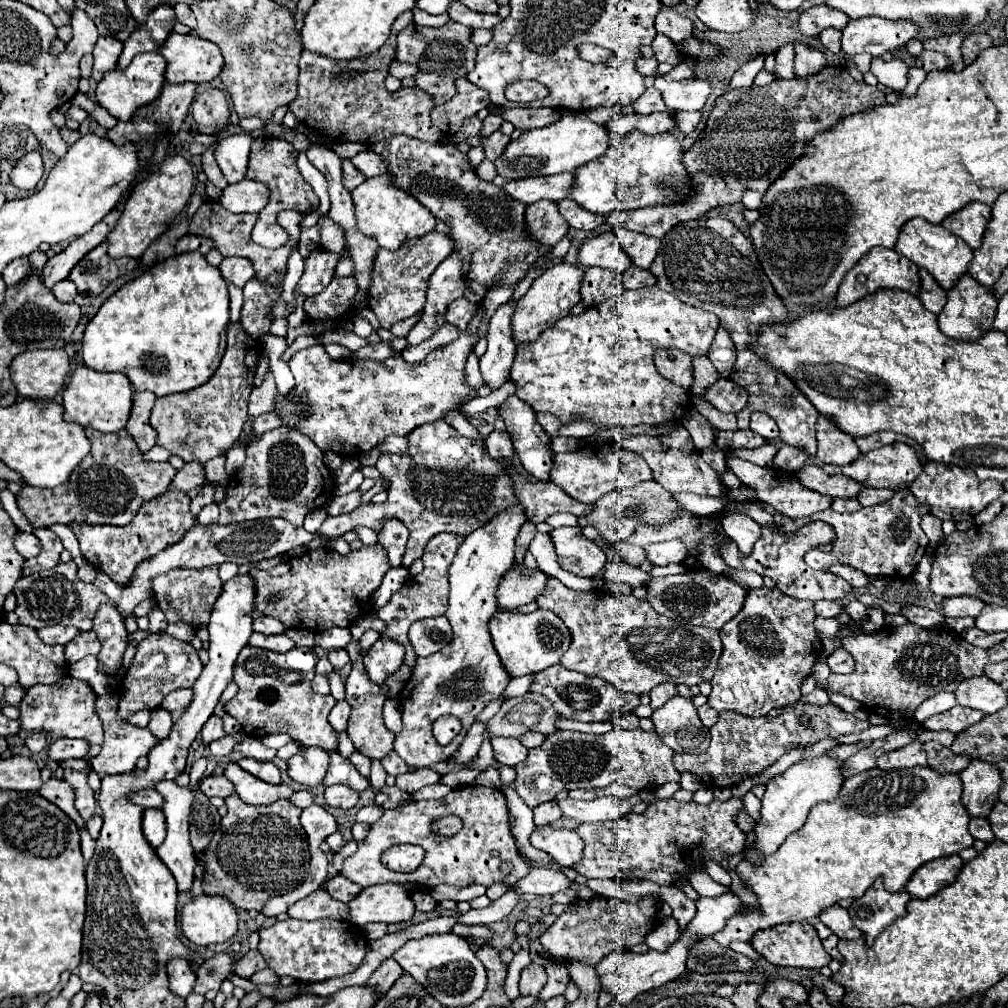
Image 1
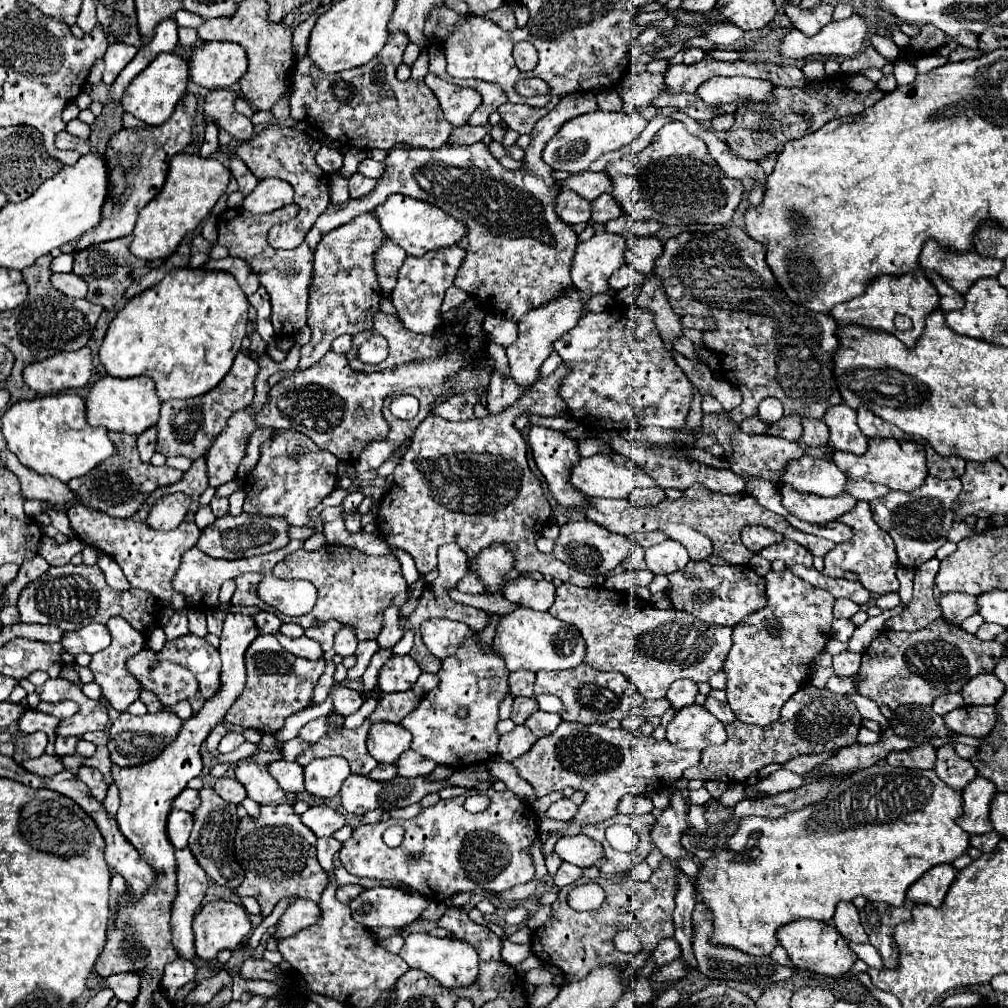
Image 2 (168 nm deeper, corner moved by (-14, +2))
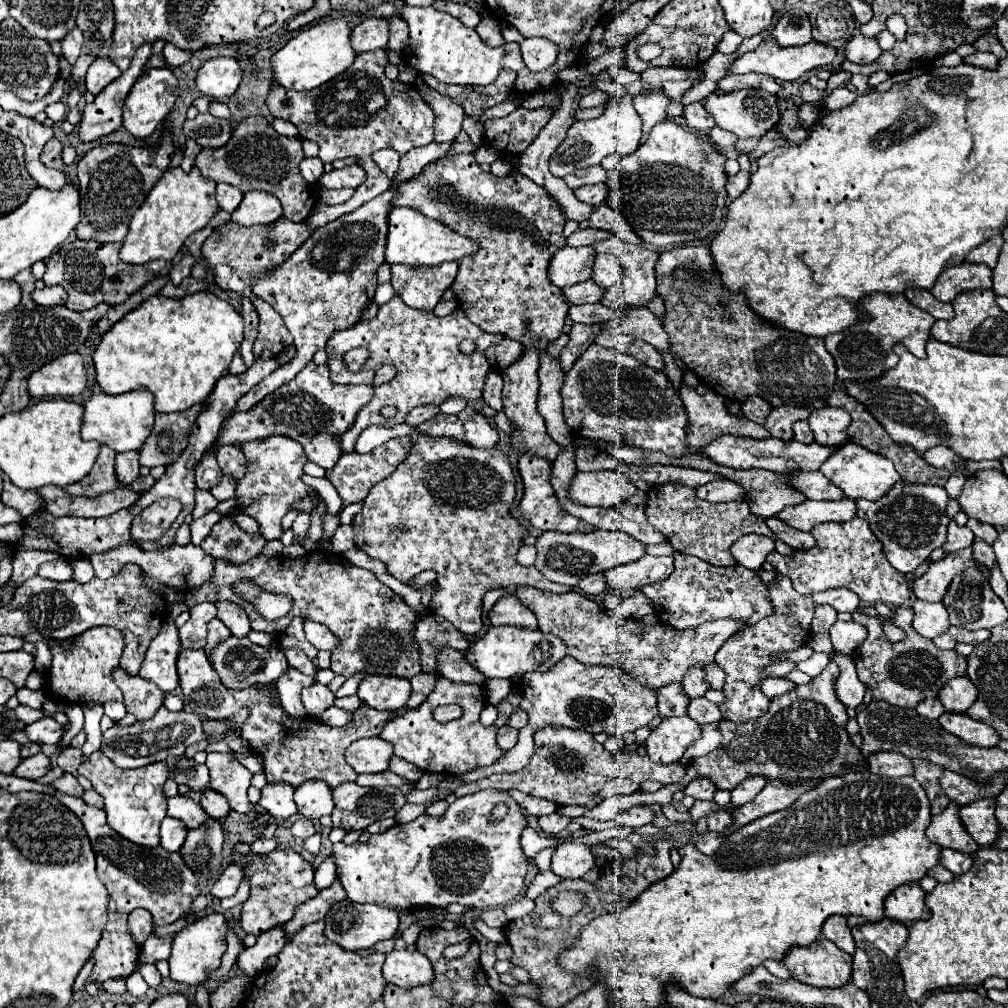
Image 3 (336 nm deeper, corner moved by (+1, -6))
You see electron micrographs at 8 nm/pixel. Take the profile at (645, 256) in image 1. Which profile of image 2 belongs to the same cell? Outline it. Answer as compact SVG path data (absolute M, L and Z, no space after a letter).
M649 236L649 238L627 238L625 260L627 264L643 274L651 274L655 268L655 260L663 254L663 240Z

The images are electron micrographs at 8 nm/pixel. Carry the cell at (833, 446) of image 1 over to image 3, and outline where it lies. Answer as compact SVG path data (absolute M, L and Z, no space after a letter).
M818 408L808 418L814 440L824 446L844 446L848 442L846 428L850 426L850 414L844 408Z

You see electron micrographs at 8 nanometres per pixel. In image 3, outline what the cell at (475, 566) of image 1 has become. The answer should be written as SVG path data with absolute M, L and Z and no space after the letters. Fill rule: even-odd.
M440 678L434 692L428 696L428 700L424 704L420 704L418 708L406 712L404 716L388 722L382 728L380 738L394 746L394 754L398 758L404 758L406 762L418 766L424 772L458 776L458 774L466 774L474 768L486 768L486 766L496 764L506 752L496 742L498 728L482 726L478 720L484 704L486 704L486 700L484 700L484 692L480 686L456 684L446 678ZM440 704L458 704L464 712L458 720L440 724L432 718L432 710Z

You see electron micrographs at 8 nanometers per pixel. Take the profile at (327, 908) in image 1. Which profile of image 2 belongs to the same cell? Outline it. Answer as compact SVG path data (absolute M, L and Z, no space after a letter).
M295 900L287 912L281 916L279 920L279 930L275 934L277 940L281 938L287 938L295 932L299 932L301 928L305 926L311 926L315 922L319 922L321 918L321 910L319 910L319 904L317 902L311 902L311 900Z

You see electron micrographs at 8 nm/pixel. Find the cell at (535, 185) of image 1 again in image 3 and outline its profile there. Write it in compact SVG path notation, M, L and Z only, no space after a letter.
M594 184L594 186L582 186L576 190L576 198L582 202L588 202L592 206L604 204L608 196L608 186L606 184Z

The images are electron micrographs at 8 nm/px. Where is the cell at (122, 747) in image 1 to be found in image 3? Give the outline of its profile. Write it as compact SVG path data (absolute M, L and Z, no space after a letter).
M160 706L156 710L156 714L144 722L134 722L132 726L118 726L114 724L110 730L106 730L102 734L102 752L118 766L118 768L140 768L140 766L148 766L154 762L164 762L168 758L180 758L184 756L184 750L202 740L204 732L202 732L202 724L200 724L200 716L196 712L188 712L188 710L180 710L180 712L170 712L164 706Z

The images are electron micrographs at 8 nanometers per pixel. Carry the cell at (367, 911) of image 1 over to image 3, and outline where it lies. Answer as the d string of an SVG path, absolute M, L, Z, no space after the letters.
M346 898L344 902L338 902L328 910L324 924L326 924L324 936L330 942L338 944L344 950L356 952L362 948L372 948L376 942L394 938L400 918L398 918L396 910L384 910L382 906L372 906L372 904L354 904L354 902L348 902L348 898Z

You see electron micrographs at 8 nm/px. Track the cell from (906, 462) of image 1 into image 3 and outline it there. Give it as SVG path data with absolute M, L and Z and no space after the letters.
M848 442L846 446L838 448L832 454L832 458L828 458L824 462L824 466L820 466L820 470L850 500L856 500L856 498L870 498L870 500L880 498L900 480L900 476L896 474L894 466L892 466L892 462L888 462L888 458L884 458L880 454L872 454L870 450L864 450L862 446L856 446L854 442Z

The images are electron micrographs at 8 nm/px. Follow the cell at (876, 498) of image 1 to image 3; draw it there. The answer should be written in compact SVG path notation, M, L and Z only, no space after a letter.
M796 470L790 476L790 486L798 492L802 492L810 500L842 500L844 494L840 494L840 488L836 488L820 470L816 472L804 472Z

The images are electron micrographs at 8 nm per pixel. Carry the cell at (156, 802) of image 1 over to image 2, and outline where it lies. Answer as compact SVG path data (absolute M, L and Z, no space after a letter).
M185 788L173 802L171 802L173 808L177 810L185 810L185 812L193 812L195 806L199 806L199 796L197 796L197 790L191 790L191 788Z

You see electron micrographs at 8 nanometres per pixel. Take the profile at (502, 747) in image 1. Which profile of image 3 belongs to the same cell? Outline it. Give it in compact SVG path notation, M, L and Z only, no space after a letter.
M502 726L498 728L498 746L502 750L510 750L518 740L518 730L510 728L510 726Z

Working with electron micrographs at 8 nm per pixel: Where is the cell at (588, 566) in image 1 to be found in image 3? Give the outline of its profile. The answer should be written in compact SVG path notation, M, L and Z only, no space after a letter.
M596 530L592 534L560 534L560 532L544 532L536 540L538 558L534 566L552 582L564 584L564 586L576 586L580 578L604 572L608 568L636 562L646 554L646 544L638 542L636 538L628 536L626 532L614 532L614 530Z

